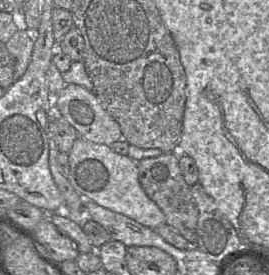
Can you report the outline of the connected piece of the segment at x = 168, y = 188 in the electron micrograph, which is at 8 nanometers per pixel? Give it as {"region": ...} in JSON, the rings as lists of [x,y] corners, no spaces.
{"region":[[[179,152],[162,153],[158,157],[137,161],[138,179],[146,195],[161,209],[166,224],[182,235],[190,247],[196,247],[198,209],[193,201],[190,186],[185,182],[179,167]]]}

